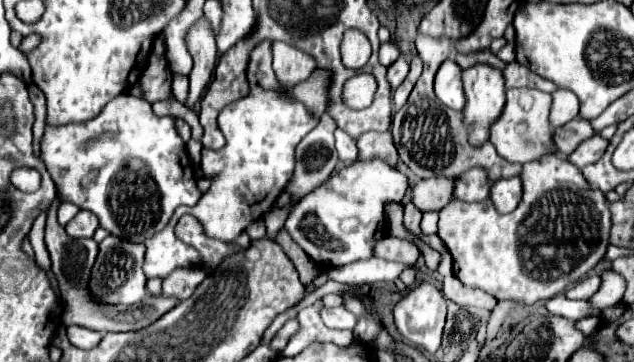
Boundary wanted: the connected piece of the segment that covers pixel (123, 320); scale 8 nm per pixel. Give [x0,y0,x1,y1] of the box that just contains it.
[45,199,177,333]

